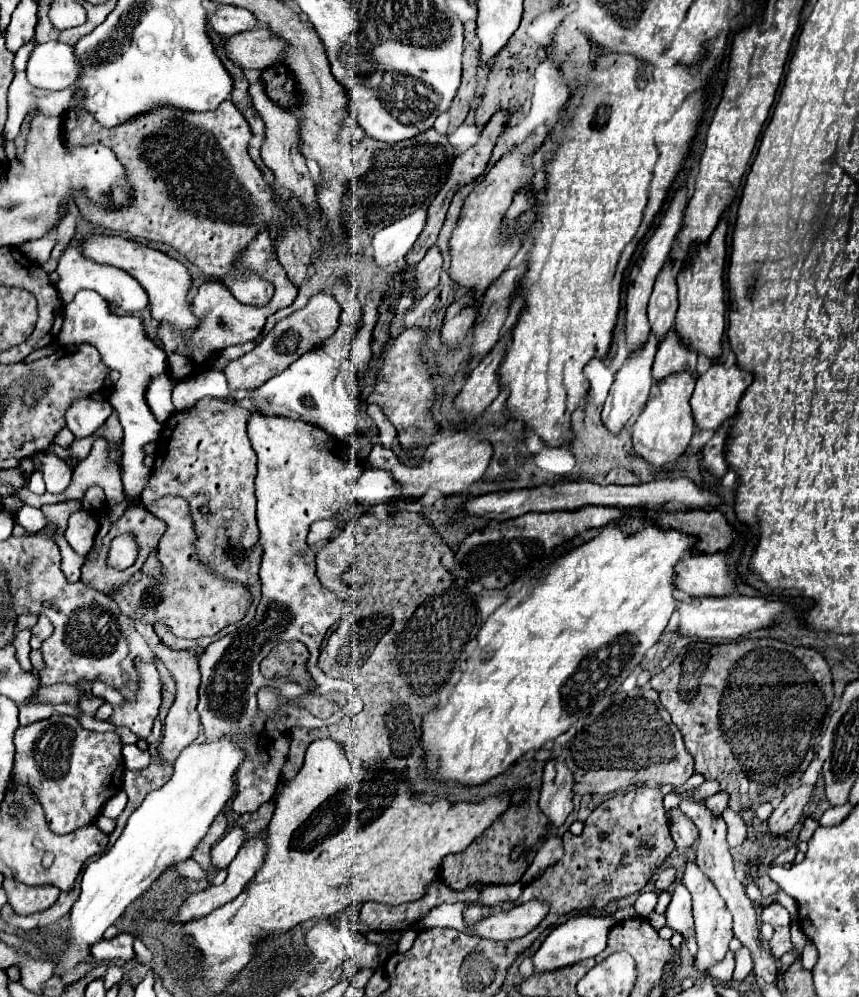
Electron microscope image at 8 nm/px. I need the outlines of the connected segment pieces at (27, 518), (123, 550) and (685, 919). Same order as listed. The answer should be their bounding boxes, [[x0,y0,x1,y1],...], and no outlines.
[[17,506,45,534],[107,536,137,570],[665,880,697,954]]

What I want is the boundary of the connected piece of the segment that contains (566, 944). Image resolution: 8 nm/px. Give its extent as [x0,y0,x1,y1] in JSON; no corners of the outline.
[533,914,615,972]

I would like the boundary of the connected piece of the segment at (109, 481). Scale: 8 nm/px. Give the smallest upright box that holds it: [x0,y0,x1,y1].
[65,438,123,506]

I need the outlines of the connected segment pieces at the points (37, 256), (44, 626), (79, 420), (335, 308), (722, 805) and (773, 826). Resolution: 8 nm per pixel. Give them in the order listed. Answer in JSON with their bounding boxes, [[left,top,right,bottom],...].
[[19,236,55,264],[31,616,53,648],[65,400,109,438],[223,290,341,390],[707,792,729,814],[767,784,815,834]]

